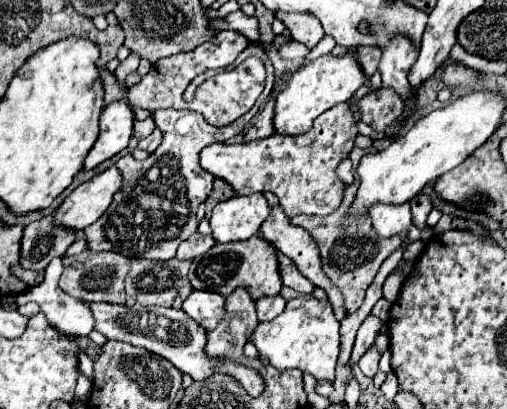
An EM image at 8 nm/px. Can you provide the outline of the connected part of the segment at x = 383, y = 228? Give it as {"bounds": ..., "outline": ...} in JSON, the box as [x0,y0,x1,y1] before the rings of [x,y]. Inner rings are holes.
{"bounds":[370,203,421,244],"outline":[[[378,203],[370,209],[370,219],[372,219],[372,227],[378,231],[380,237],[392,237],[400,231],[408,231],[408,244],[421,238],[421,230],[412,223],[408,203],[404,205]]]}

